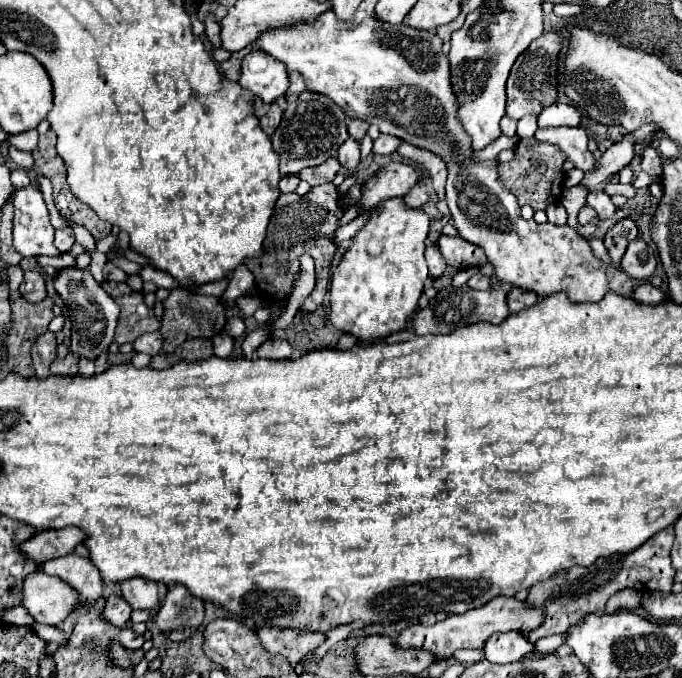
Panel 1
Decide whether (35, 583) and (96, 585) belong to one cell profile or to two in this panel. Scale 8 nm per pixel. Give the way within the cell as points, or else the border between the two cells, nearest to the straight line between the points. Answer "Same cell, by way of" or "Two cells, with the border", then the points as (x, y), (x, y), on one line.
Two cells, with the border (40, 568), (42, 572), (58, 576), (58, 578), (70, 584), (72, 588), (75, 588), (78, 594), (80, 594), (82, 607)

